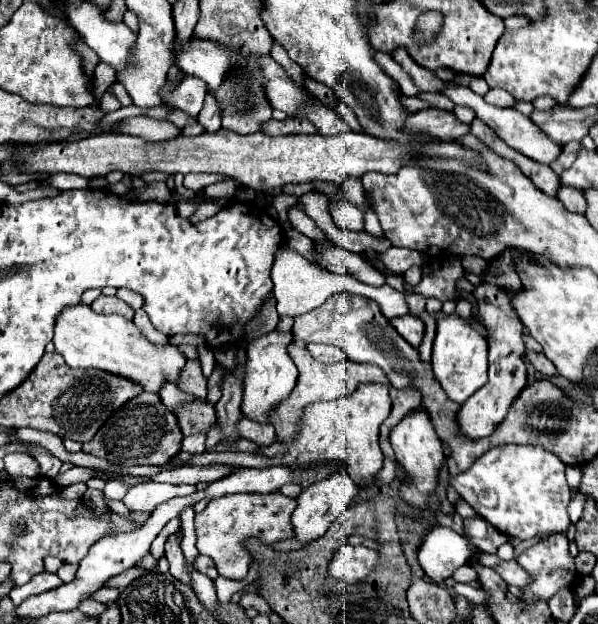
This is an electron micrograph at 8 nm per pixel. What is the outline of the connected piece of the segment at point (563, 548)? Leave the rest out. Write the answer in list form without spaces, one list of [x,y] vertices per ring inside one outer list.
[[[555,534],[539,544],[527,548],[517,562],[533,576],[533,582],[525,588],[525,602],[539,602],[539,600],[549,600],[559,588],[573,588],[577,580],[577,570],[573,564],[573,558],[569,556],[569,542],[565,534]]]

